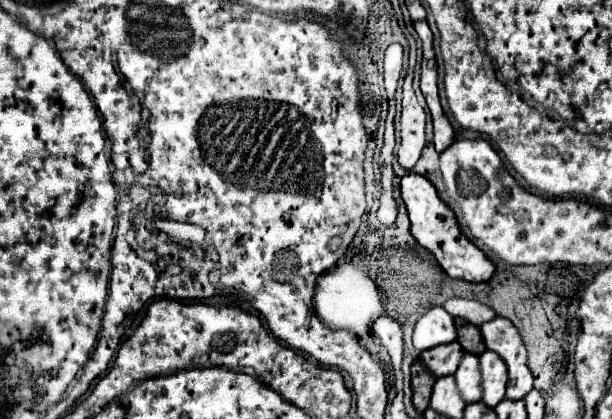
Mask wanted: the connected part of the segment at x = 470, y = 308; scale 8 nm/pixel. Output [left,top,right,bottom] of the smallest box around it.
[444,299,496,327]

